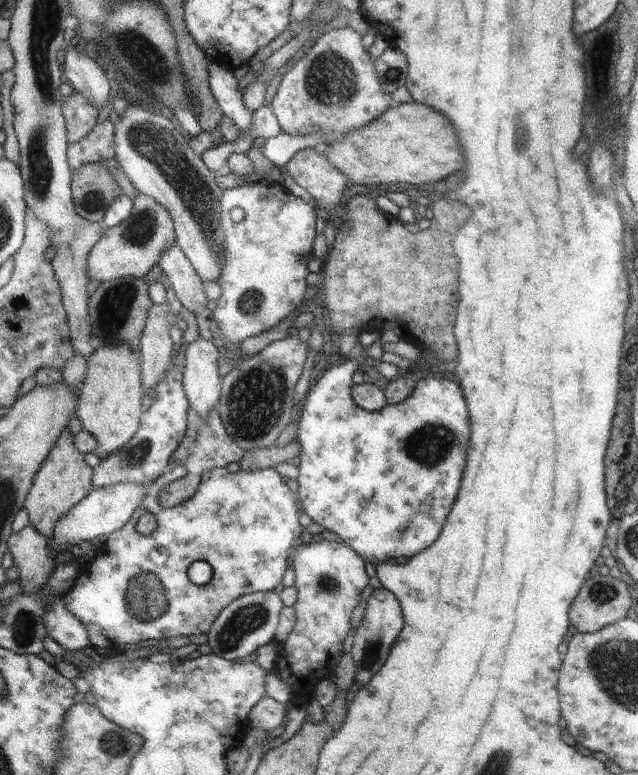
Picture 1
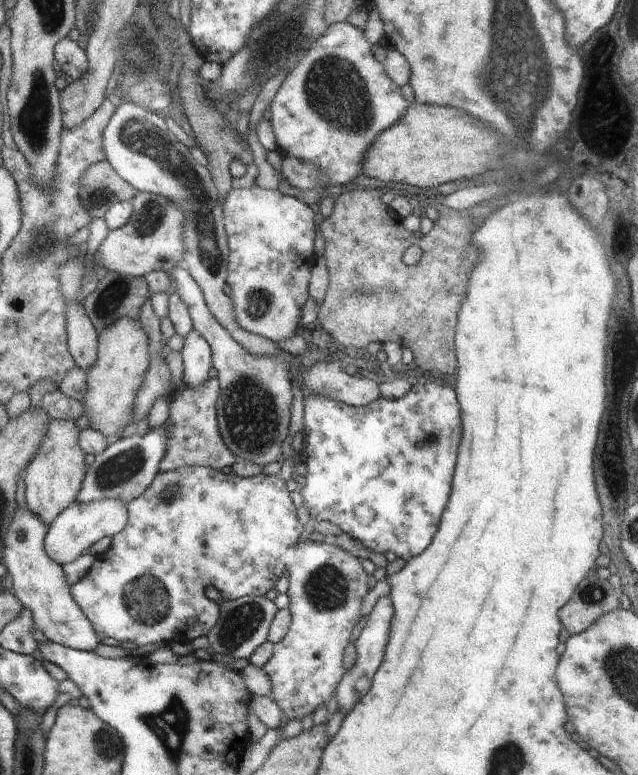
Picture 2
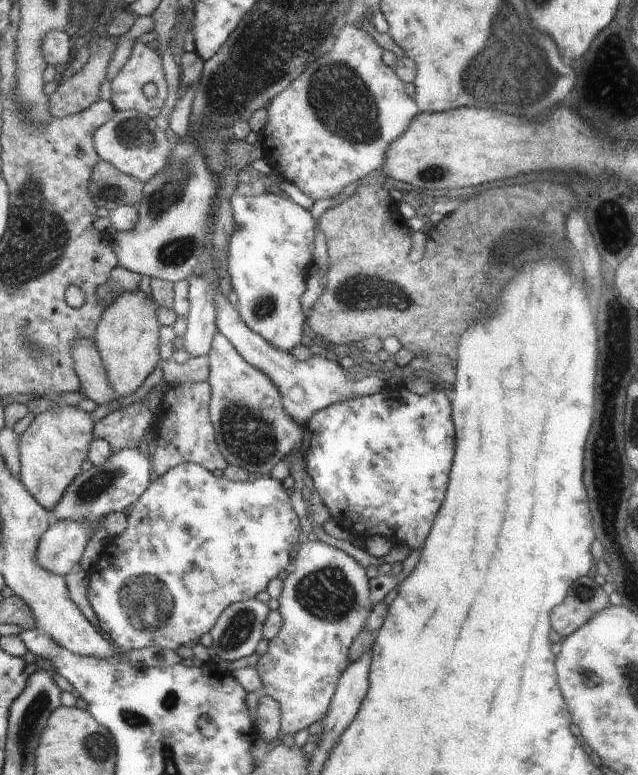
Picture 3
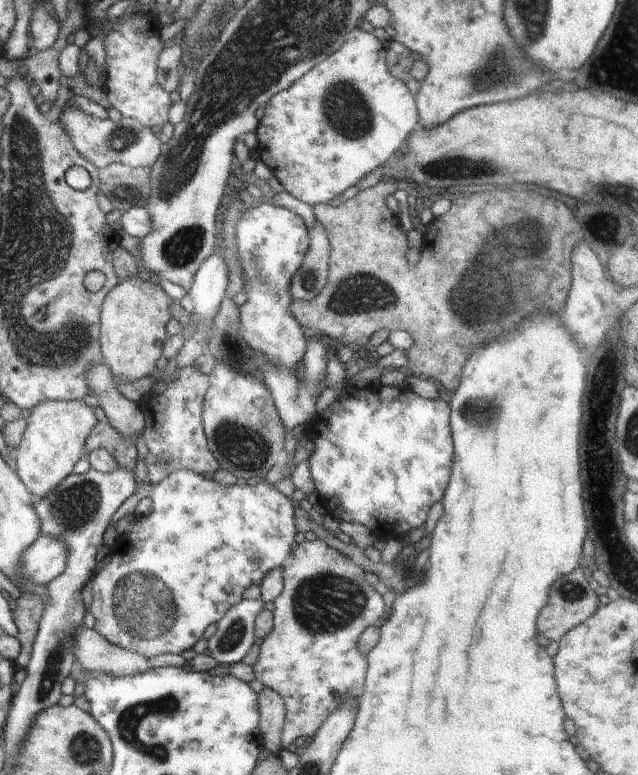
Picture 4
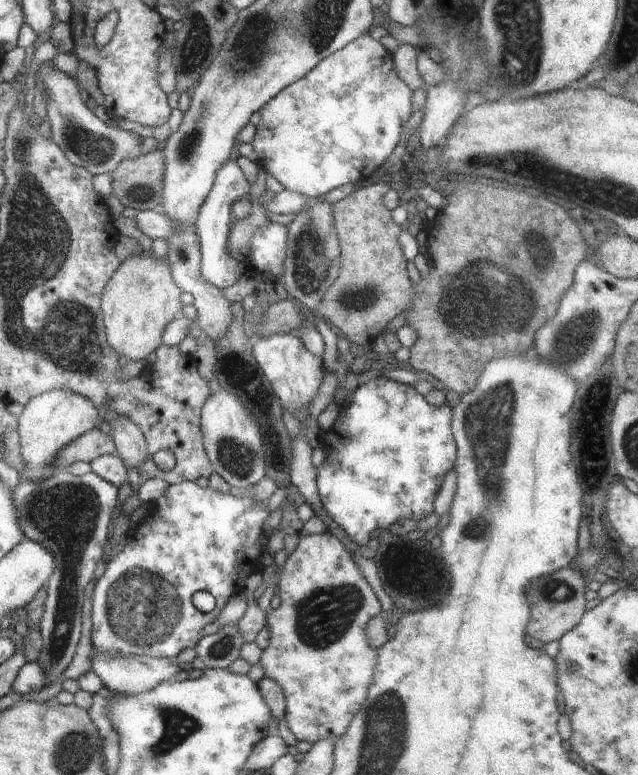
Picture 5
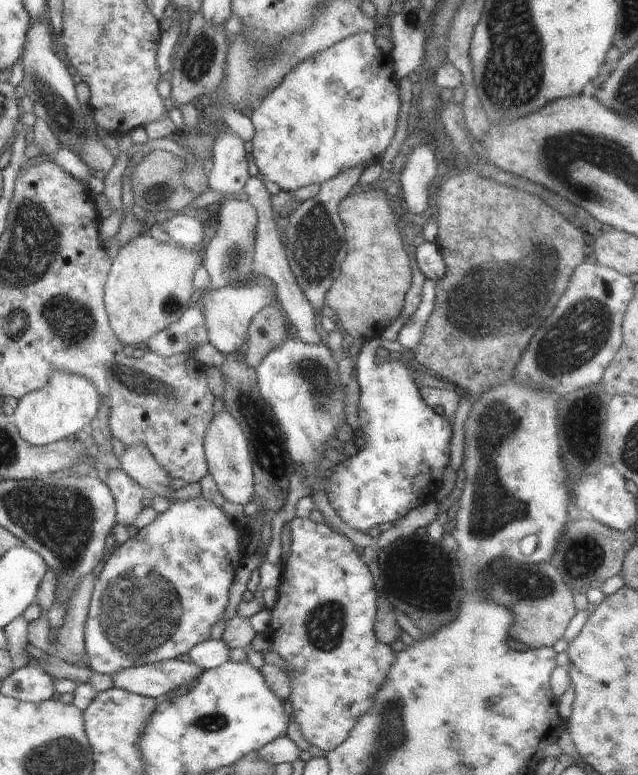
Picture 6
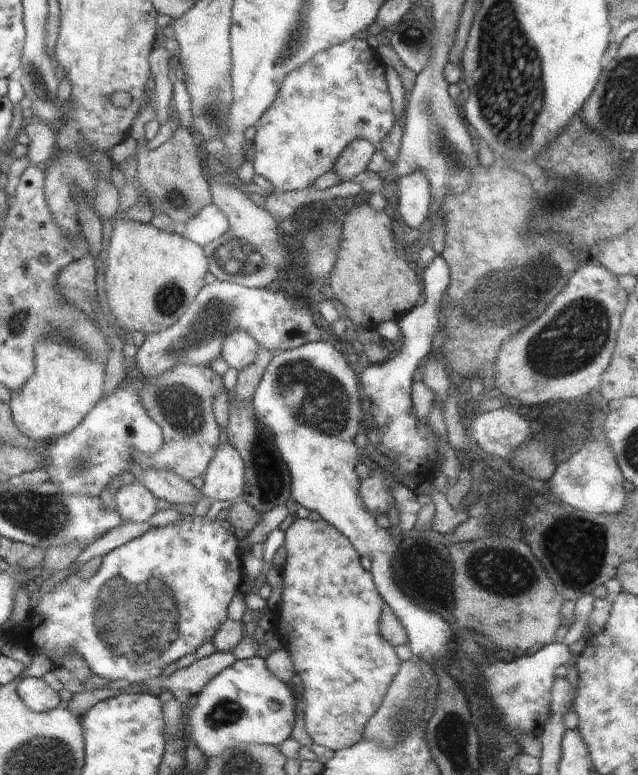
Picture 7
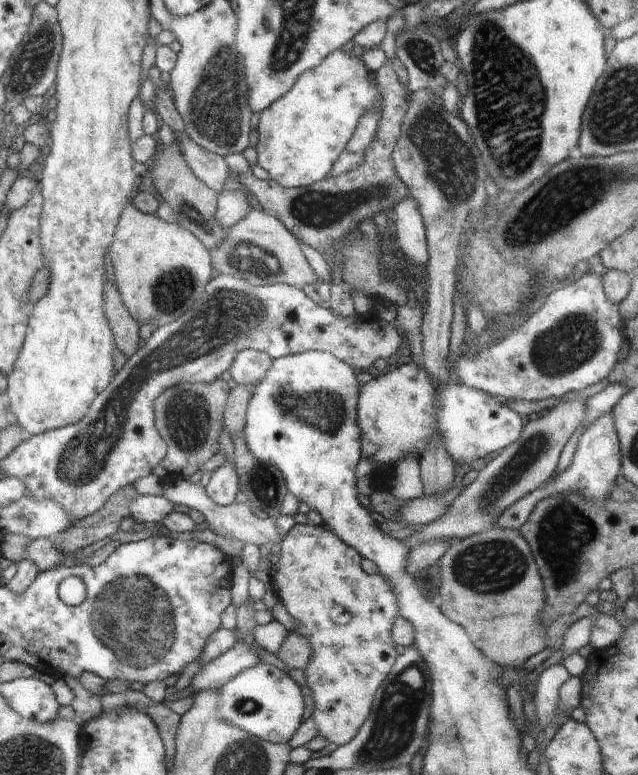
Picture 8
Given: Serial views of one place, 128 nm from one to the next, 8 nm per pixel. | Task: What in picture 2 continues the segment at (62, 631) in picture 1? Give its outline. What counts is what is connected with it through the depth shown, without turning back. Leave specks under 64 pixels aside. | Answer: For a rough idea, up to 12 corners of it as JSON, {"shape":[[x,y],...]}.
{"shape":[[16,512],[3,564],[50,642],[96,650],[99,635],[47,552],[50,526]]}

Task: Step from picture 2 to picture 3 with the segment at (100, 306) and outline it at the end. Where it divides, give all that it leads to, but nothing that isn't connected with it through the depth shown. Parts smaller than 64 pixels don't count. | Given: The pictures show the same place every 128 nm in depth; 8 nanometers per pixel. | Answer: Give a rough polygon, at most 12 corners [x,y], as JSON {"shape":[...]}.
{"shape":[[122,266],[100,288],[104,311],[124,292],[136,292],[142,275]]}

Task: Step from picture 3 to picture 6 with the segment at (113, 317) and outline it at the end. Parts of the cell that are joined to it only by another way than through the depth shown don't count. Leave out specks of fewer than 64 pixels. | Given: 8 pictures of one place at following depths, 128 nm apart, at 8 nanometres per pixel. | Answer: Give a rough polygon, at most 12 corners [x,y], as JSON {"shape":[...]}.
{"shape":[[142,234],[105,297],[124,346],[143,347],[196,295],[200,250]]}

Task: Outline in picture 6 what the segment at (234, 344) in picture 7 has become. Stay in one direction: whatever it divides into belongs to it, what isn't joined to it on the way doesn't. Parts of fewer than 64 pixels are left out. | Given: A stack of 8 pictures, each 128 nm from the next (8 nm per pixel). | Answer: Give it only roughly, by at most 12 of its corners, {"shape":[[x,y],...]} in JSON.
{"shape":[[274,283],[199,291],[208,342],[244,352],[252,318],[280,305]]}

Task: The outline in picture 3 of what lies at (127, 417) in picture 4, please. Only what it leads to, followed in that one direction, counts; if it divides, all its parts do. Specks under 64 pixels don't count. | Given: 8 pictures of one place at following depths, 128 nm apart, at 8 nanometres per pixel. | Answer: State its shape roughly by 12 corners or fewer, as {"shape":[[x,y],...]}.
{"shape":[[93,338],[70,344],[81,388],[98,406],[118,398]]}

